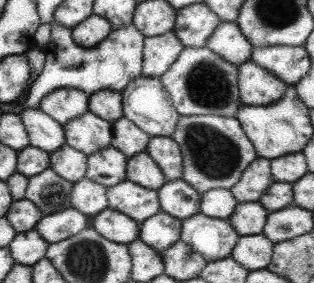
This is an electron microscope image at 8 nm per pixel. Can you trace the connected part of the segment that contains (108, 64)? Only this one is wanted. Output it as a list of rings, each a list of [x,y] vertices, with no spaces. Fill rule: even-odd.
[[[52,20],[49,41],[40,46],[45,53],[39,75],[30,82],[29,92],[23,103],[25,108],[37,109],[39,100],[59,88],[73,88],[87,95],[111,90],[120,92],[130,81],[142,75],[142,49],[144,35],[133,24],[111,30],[105,39],[91,48],[82,48],[72,40],[72,31]]]

